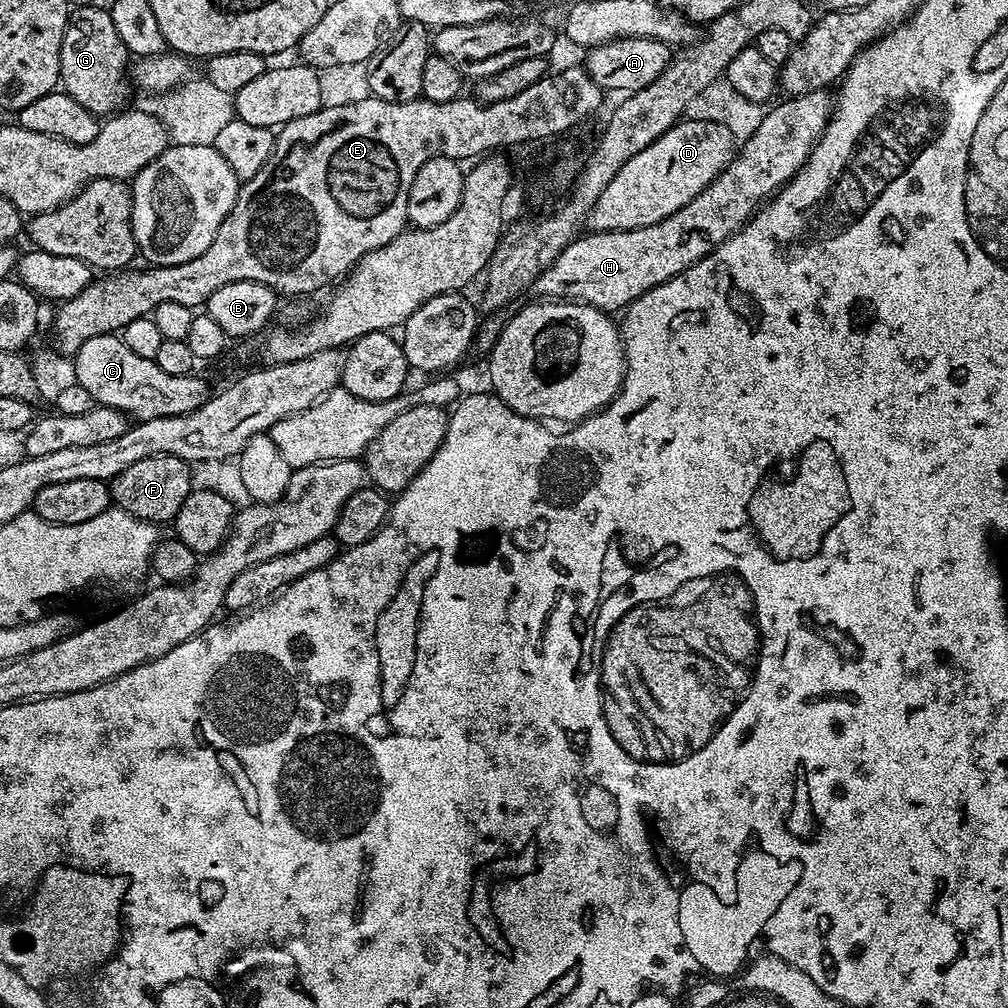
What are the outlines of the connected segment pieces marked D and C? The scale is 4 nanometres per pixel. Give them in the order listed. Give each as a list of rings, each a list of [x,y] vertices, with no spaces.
[[[681,119],[644,150],[634,154],[611,179],[590,210],[588,232],[617,232],[654,226],[698,198],[734,159],[738,143],[718,122]]]
[[[116,334],[95,336],[82,342],[74,363],[75,383],[86,386],[87,392],[95,398],[97,404],[122,410],[136,422],[198,410],[198,406],[205,404],[210,395],[208,384],[200,374],[166,374],[166,370],[162,370],[155,359],[138,354],[129,341]]]

